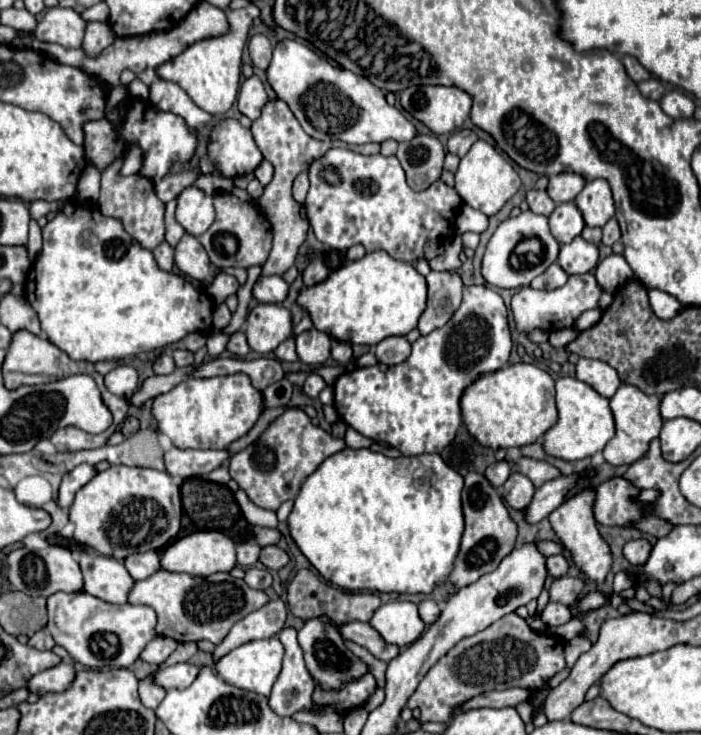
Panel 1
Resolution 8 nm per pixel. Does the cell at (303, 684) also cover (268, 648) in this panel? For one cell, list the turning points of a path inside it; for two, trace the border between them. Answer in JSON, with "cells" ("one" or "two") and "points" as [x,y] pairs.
{"cells":"two","points":[[268,696],[271,694],[279,678],[282,660],[284,659],[284,647],[277,636]]}

